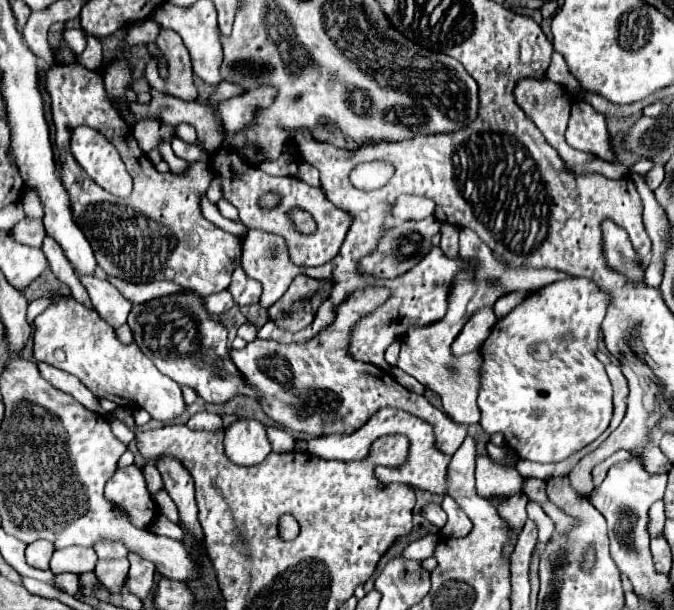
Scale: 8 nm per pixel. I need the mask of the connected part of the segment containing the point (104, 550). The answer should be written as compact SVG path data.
M99 541L99 545L93 545L95 553L99 555L99 559L113 559L113 557L125 557L127 555L127 547L119 541Z

